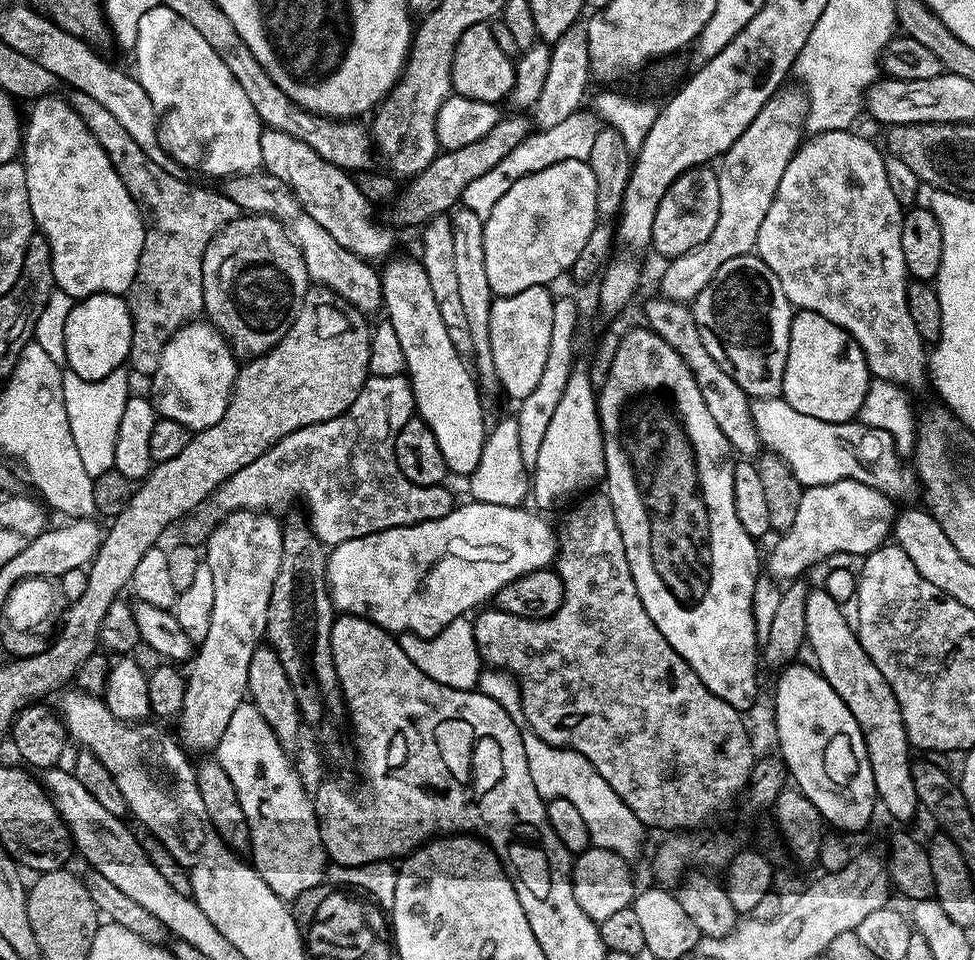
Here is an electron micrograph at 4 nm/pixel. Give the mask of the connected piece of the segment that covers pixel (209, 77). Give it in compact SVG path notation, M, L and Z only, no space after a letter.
M162 2L138 22L136 81L150 94L158 118L159 142L183 169L206 176L247 176L262 168L262 125L250 98L214 54L210 42Z

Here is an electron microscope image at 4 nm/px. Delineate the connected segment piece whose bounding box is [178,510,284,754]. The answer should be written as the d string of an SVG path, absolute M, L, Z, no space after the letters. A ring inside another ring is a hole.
M247 510L227 513L207 533L206 562L210 566L210 575L214 577L214 611L210 613L210 631L206 633L206 638L191 657L192 669L186 672L182 710L178 717L180 723L178 740L189 753L211 753L220 743L222 734L226 734L226 726L230 723L234 710L238 710L238 706L245 703L248 694L250 658L254 658L254 650L261 647L266 636L270 590L274 590L274 578L278 578L278 566L282 566L283 537L281 521L275 515Z

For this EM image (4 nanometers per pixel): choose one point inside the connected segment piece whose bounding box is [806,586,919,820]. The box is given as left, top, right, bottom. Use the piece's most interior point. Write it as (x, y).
(839, 657)

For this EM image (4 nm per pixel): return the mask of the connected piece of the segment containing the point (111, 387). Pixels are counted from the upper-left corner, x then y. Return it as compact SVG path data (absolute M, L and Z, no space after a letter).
M117 370L101 380L78 378L78 374L69 371L65 371L63 375L64 377L59 378L58 385L62 388L64 418L70 426L74 446L78 446L78 454L82 457L82 466L86 469L86 474L95 478L98 474L108 472L114 464L118 426L122 421L122 412L130 397L129 373Z

